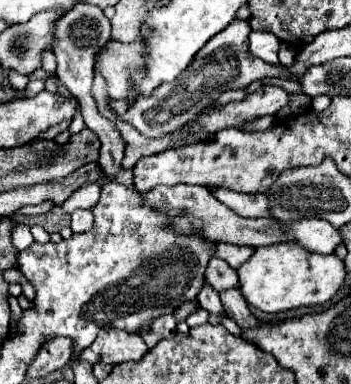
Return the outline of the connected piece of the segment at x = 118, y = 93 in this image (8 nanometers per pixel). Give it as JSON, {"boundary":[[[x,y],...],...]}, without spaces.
{"boundary":[[[108,42],[98,50],[98,56],[94,60],[96,70],[106,78],[108,94],[118,100],[126,100],[130,90],[130,72],[142,68],[142,46],[140,42],[132,44],[120,44],[120,42]]]}

